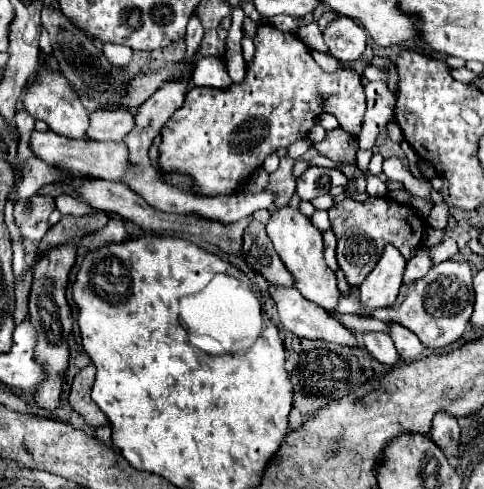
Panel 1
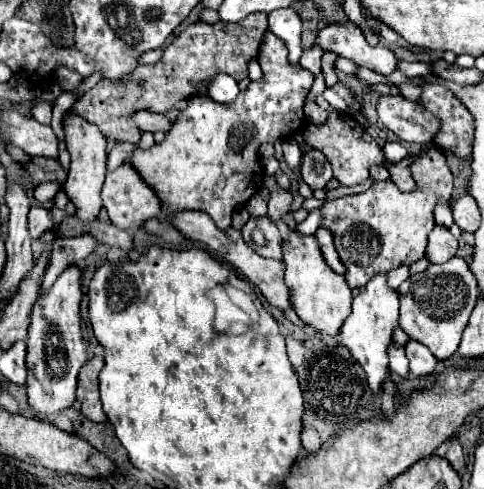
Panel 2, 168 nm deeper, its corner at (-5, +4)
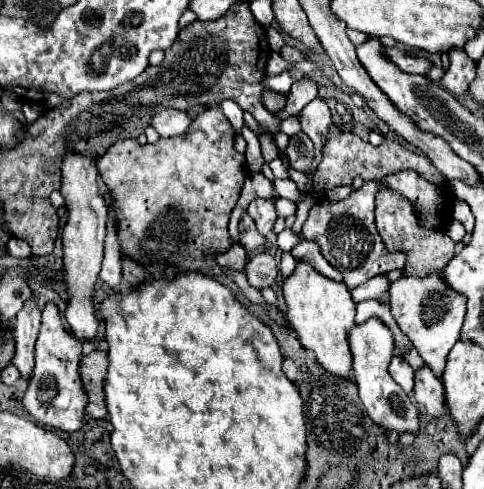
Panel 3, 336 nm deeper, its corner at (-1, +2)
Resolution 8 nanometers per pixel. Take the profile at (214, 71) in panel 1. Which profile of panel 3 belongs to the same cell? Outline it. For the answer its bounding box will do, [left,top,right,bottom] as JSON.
[220,99,244,133]

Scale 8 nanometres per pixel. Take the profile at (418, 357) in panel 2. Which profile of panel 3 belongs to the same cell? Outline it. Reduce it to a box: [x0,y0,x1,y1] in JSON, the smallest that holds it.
[414,365,444,417]

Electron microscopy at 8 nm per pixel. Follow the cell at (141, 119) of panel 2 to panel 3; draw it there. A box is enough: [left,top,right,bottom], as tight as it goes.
[152,109,192,137]

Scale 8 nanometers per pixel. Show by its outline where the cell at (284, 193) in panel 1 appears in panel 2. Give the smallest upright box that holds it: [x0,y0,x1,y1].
[264,179,292,221]

